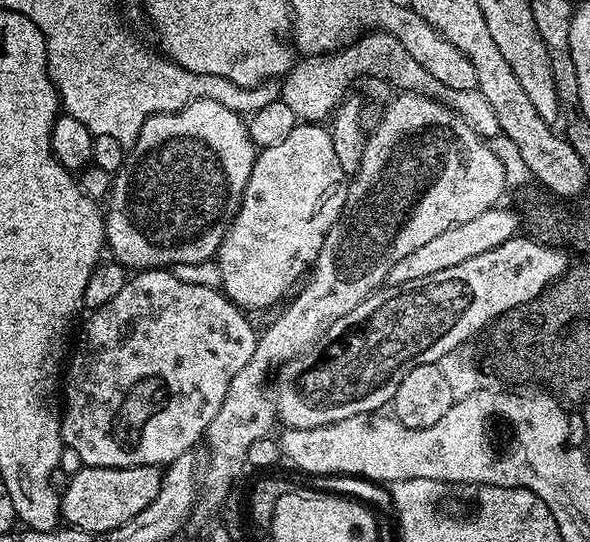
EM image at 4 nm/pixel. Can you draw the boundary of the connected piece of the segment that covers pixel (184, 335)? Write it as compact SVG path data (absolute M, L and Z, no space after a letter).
M148 268L136 271L111 301L105 302L105 306L94 309L88 316L91 317L84 322L83 333L80 334L76 344L74 341L73 351L66 361L65 379L61 384L61 396L65 401L61 419L66 451L70 455L72 452L80 460L78 463L88 468L128 468L129 466L159 468L172 464L181 455L190 453L193 449L191 447L198 440L200 443L206 437L209 422L217 418L217 410L221 410L221 402L225 402L225 390L229 390L229 382L233 382L233 377L245 367L245 362L253 358L257 328L247 321L248 313L238 308L231 299L223 295L220 289L181 282L181 278L177 278L174 271L165 268Z

